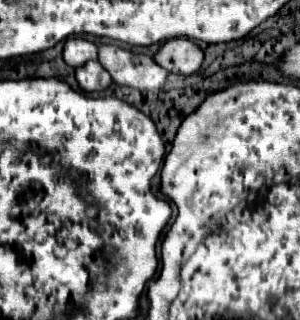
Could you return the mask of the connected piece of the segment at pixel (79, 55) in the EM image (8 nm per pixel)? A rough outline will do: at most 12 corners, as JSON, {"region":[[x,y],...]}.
{"region":[[84,38],[64,44],[64,62],[72,68],[98,60],[98,48]]}

